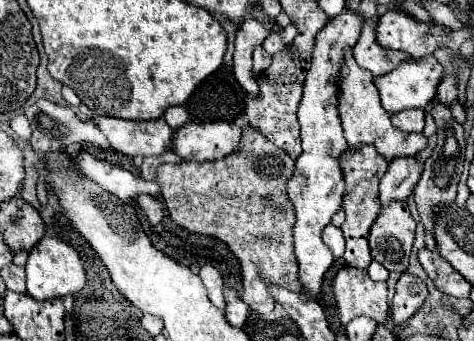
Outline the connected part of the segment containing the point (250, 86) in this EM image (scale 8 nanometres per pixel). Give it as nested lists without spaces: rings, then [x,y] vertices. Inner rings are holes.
[[[246,21],[246,25],[242,25],[242,33],[236,35],[232,59],[234,77],[248,93],[256,93],[256,79],[252,75],[252,53],[268,35],[270,33],[266,33],[262,25],[258,25],[258,21]]]

